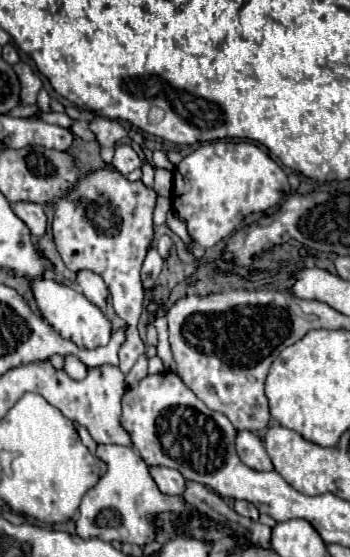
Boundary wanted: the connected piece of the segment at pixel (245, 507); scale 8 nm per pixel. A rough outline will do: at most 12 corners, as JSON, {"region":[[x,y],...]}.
{"region":[[235,500],[237,514],[249,516],[253,520],[259,518],[249,502]]}

